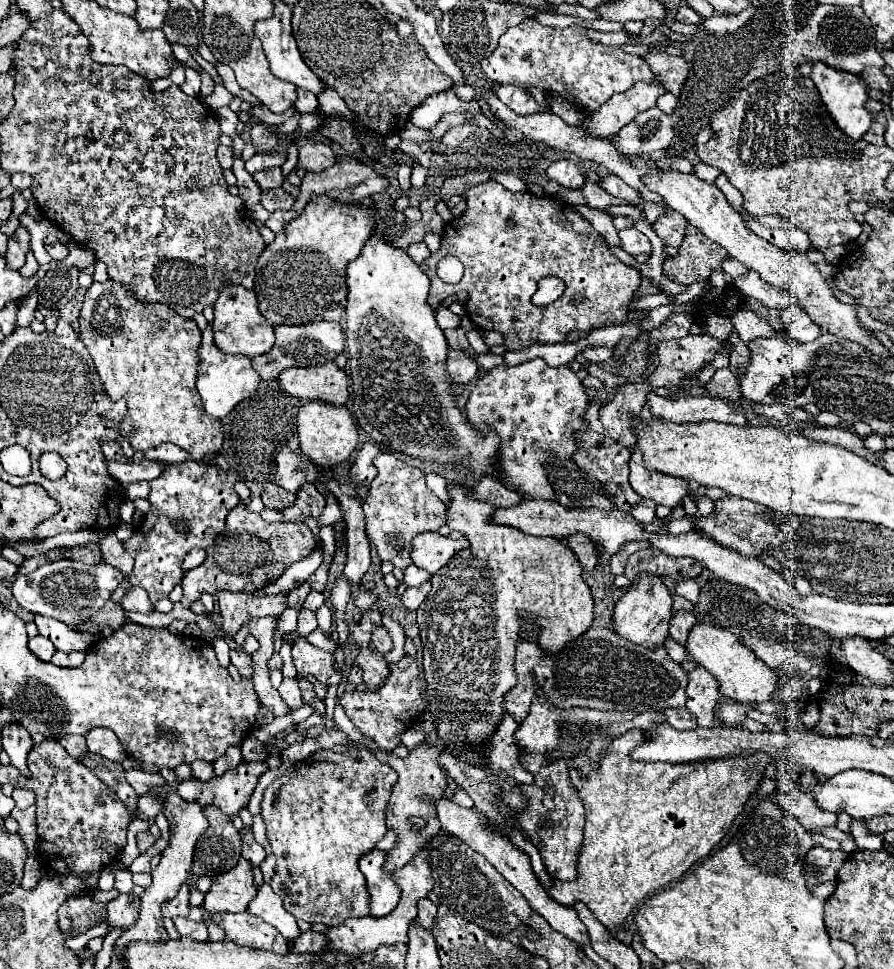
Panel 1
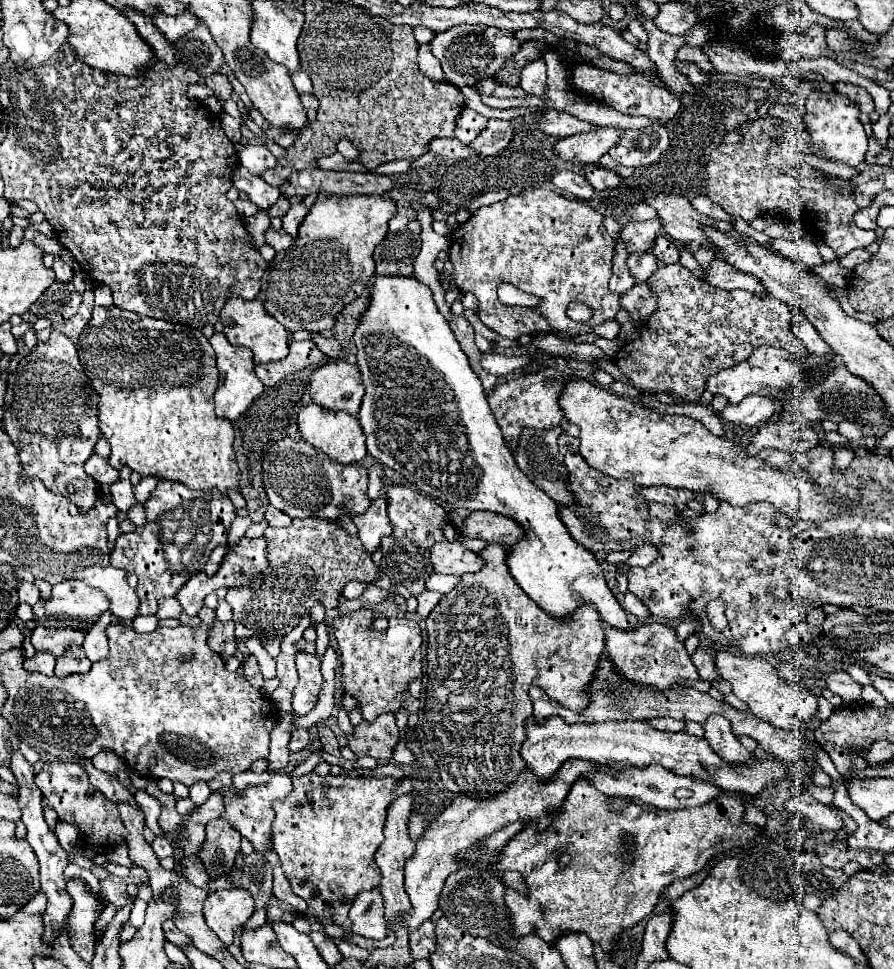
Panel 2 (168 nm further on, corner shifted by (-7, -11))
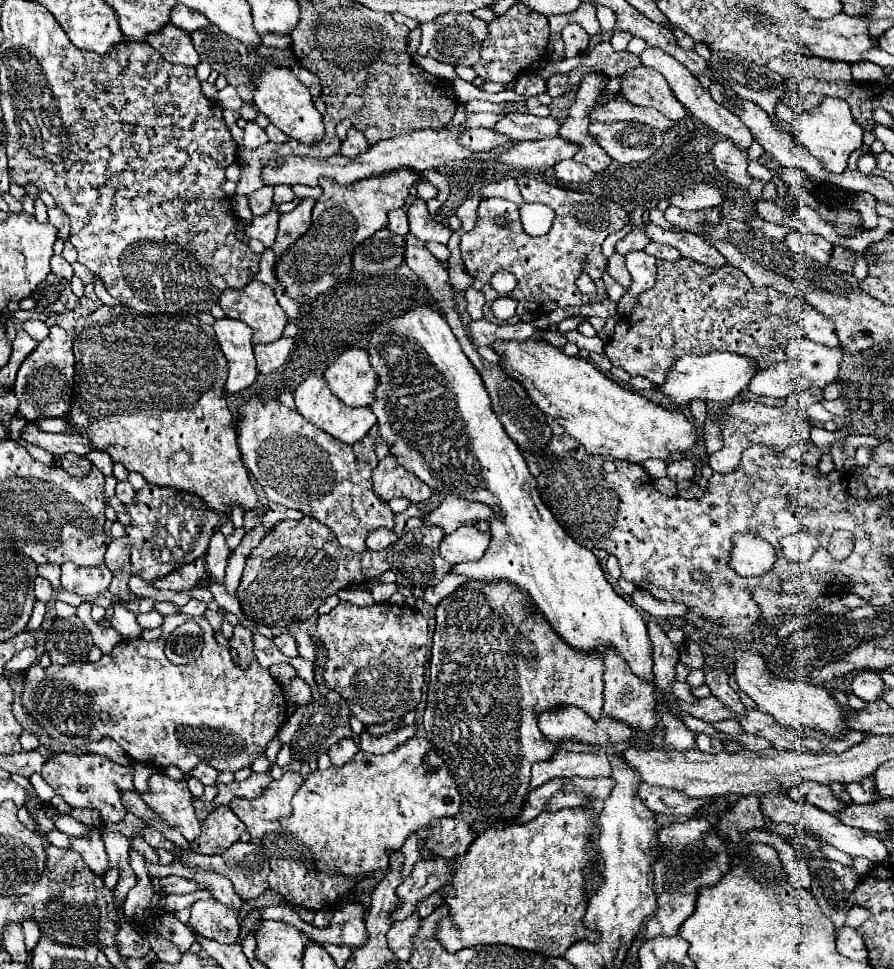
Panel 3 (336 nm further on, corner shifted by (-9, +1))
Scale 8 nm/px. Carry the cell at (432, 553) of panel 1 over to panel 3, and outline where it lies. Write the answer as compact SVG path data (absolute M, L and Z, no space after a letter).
M461 526L451 534L443 536L443 542L439 546L439 554L449 562L465 562L465 560L479 560L483 552L489 548L491 536L485 532L479 532L475 526Z

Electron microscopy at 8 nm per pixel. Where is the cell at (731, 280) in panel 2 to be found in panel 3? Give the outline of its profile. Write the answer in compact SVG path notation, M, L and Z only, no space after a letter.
M649 224L647 236L655 242L669 244L681 252L681 256L691 258L693 262L703 262L705 266L727 266L727 260L699 234L683 234L683 232L671 232L661 226Z

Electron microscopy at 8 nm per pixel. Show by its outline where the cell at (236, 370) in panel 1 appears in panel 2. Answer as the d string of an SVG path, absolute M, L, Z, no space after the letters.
M213 334L211 336L211 346L215 348L217 354L217 368L219 368L219 376L221 376L221 384L215 392L215 412L221 418L227 420L235 420L241 416L241 412L263 392L263 382L259 382L259 378L255 376L253 370L253 352L245 346L233 346L229 344L229 340L225 338L225 334Z

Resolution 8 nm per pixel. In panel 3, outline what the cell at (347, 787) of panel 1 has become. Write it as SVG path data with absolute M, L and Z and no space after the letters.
M411 738L389 754L375 756L357 752L357 756L341 768L311 772L291 800L293 814L289 818L279 818L279 824L309 848L313 858L309 874L367 876L387 868L387 850L399 850L409 834L425 828L437 818L455 816L459 812L459 802L461 796L457 792L457 784L433 744L427 738Z

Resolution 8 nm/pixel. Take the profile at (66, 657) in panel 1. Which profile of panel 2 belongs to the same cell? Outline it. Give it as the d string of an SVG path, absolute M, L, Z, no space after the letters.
M69 644L69 646L67 646L67 652L57 658L55 674L57 674L59 678L65 678L65 676L69 676L69 674L89 672L89 668L91 668L91 660L85 656L83 646Z

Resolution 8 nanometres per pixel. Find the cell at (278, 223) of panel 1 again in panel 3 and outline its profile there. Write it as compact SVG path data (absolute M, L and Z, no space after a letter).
M275 208L269 210L269 212L263 214L263 216L253 216L253 222L251 222L251 226L245 230L245 234L247 234L249 238L261 240L267 248L273 246L275 234L277 234L279 216L281 216L281 214L279 214Z

